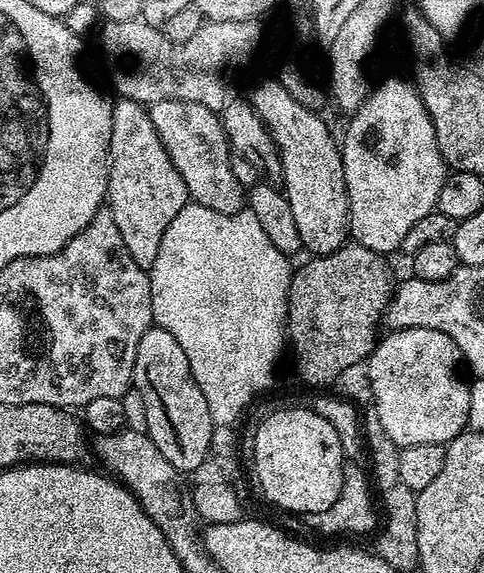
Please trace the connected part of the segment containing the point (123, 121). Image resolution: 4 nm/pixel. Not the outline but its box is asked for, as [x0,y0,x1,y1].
[106,99,190,271]

